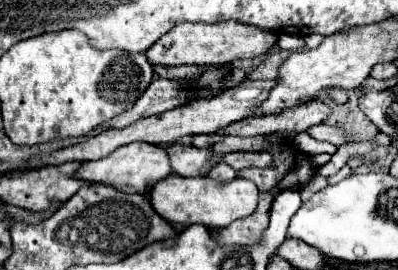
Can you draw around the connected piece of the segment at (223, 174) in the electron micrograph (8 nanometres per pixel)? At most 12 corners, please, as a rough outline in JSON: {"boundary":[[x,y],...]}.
{"boundary":[[218,164],[208,176],[218,182],[236,178],[236,170],[228,164]]}

